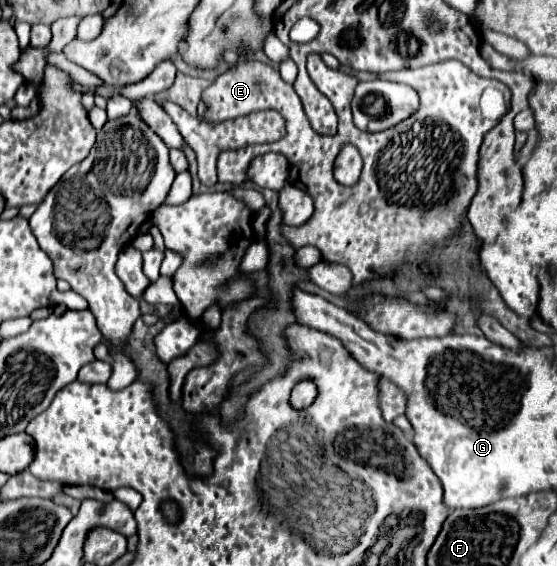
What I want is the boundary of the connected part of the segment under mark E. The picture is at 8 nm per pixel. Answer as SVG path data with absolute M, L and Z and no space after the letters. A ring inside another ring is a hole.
M316 53L308 55L308 73L318 91L326 95L336 109L338 133L332 137L314 133L294 87L286 83L272 65L254 59L240 61L236 67L218 75L216 81L202 91L202 103L206 105L202 119L208 123L222 123L260 109L276 109L284 115L288 127L284 139L222 151L217 161L218 181L238 186L249 180L246 169L254 157L268 152L282 153L292 167L292 175L298 175L298 181L314 199L314 213L304 225L280 225L284 239L296 249L314 245L320 249L322 259L346 265L352 271L356 285L376 273L390 271L396 263L408 257L418 257L434 241L450 237L452 231L458 229L460 215L468 209L478 189L476 165L482 137L498 123L498 119L488 119L482 113L480 97L484 89L490 87L502 91L508 105L510 89L496 79L478 77L458 61L380 73L380 79L414 87L420 97L420 107L410 119L404 119L386 131L366 133L352 123L350 113L352 91L348 89L348 83L358 83L358 79L338 69L330 69ZM348 143L354 145L364 159L362 175L358 183L350 187L334 179L336 151Z

